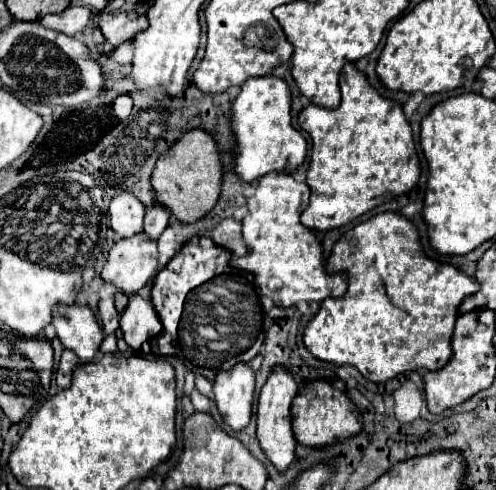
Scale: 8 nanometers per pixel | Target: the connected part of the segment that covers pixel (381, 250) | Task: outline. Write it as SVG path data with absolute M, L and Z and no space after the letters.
M399 212L377 214L347 230L333 246L327 270L347 270L349 288L345 296L321 302L319 314L303 334L303 342L315 358L337 366L351 364L371 382L387 382L409 370L443 368L451 360L451 334L459 318L459 304L467 294L479 290L479 282L457 266L431 260L421 246L417 226Z

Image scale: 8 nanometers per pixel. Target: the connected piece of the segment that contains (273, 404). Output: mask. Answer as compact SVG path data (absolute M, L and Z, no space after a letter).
M277 364L271 372L271 376L267 378L265 386L261 388L259 394L259 404L257 404L257 438L261 442L263 452L267 454L267 458L275 464L275 468L279 472L285 472L289 468L289 464L295 460L295 436L291 430L291 400L295 398L299 386L295 380L295 374L289 370L289 366L285 364Z

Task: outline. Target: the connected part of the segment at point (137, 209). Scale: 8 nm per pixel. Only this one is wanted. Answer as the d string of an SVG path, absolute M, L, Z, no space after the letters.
M121 192L109 204L111 228L119 238L129 238L143 230L145 206L133 192Z

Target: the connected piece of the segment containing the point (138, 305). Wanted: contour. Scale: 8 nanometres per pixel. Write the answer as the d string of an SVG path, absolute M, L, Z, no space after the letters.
M139 294L131 296L127 308L121 314L121 330L125 342L133 350L139 350L143 342L157 336L161 332L161 322L151 306L151 300Z

